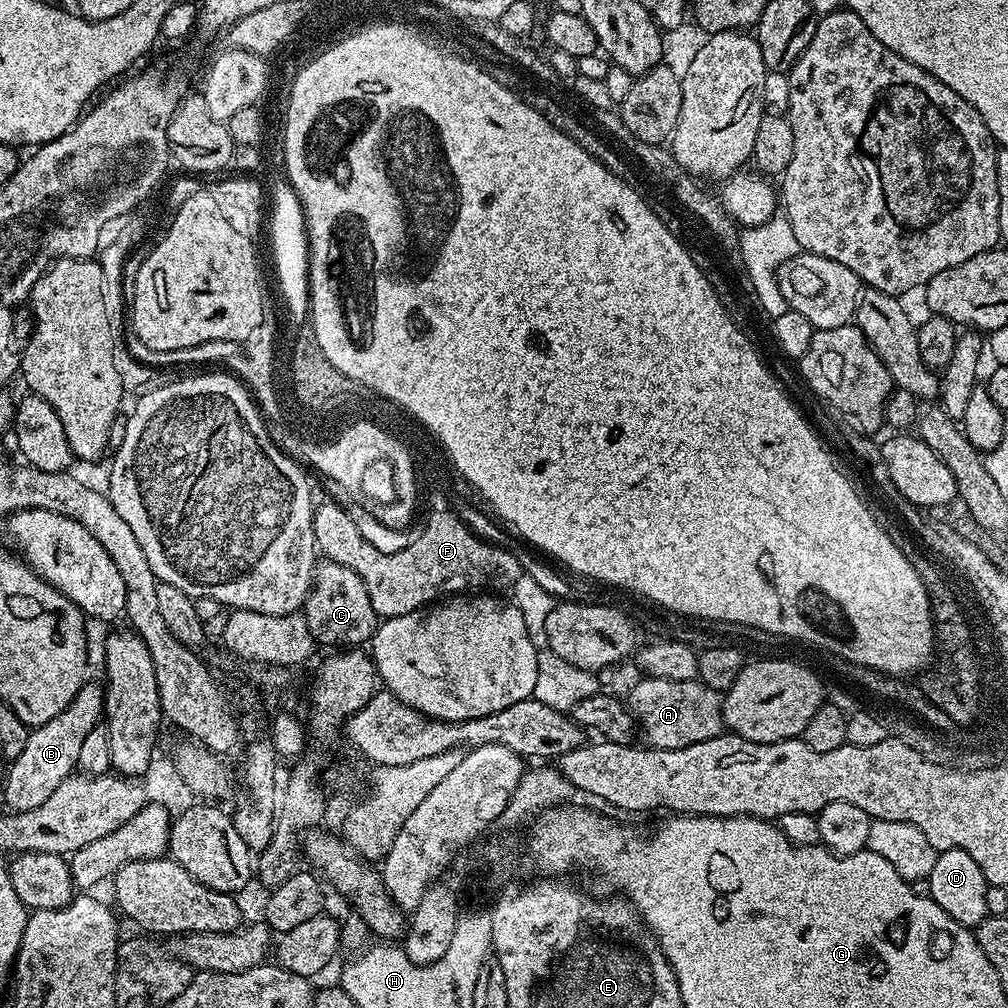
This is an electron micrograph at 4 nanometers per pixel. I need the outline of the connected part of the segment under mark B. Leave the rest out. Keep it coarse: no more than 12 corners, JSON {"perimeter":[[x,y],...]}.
{"perimeter":[[91,682],[35,725],[7,765],[8,812],[34,810],[77,771],[104,720]]}

